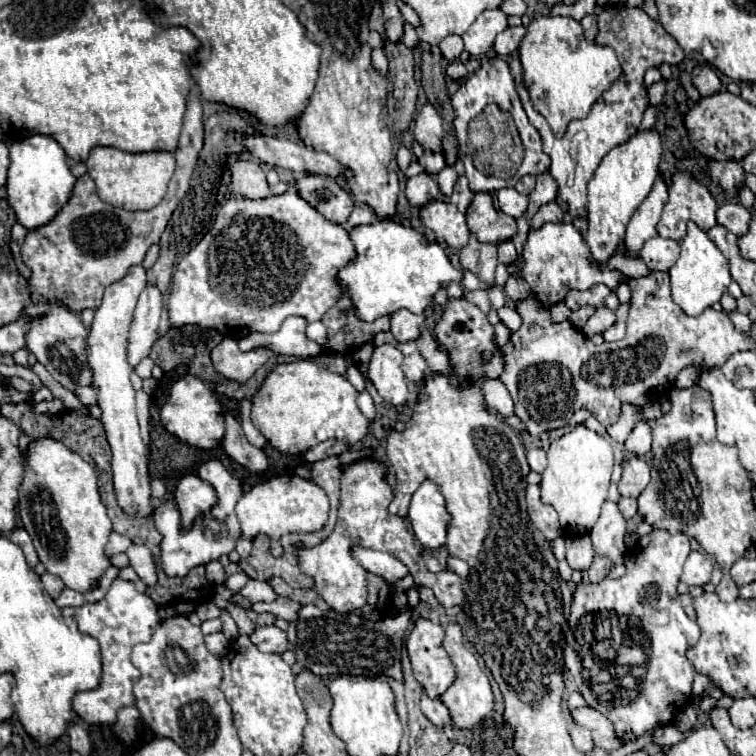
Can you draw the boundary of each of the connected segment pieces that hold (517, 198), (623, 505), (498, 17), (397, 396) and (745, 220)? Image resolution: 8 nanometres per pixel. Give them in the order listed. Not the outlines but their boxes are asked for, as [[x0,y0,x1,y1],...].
[[497,189,529,219],[619,497,637,519],[463,9,507,57],[367,345,407,405],[717,203,749,237]]

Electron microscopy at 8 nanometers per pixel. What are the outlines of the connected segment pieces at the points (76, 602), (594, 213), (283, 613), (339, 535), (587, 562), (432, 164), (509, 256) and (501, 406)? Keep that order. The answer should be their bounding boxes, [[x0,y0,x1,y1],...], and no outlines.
[[55,589,85,607],[587,131,661,267],[251,597,299,621],[297,459,465,613],[565,535,595,571],[419,151,447,175],[497,239,517,265],[481,377,513,415]]

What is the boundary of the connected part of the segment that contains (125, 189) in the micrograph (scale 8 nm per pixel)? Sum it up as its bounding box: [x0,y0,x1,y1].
[87,147,175,211]

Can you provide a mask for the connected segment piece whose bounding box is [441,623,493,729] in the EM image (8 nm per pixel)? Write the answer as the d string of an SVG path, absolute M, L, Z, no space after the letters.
M449 623L445 627L443 647L445 647L447 655L451 657L453 665L457 669L457 677L451 683L451 687L441 695L441 701L449 709L449 715L451 715L455 727L459 727L459 729L473 729L477 723L481 723L493 711L493 693L491 693L489 679L483 675L475 655L469 649L465 649L463 633L461 633L461 627L457 623Z

